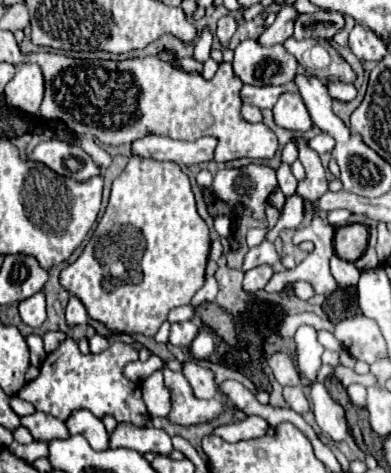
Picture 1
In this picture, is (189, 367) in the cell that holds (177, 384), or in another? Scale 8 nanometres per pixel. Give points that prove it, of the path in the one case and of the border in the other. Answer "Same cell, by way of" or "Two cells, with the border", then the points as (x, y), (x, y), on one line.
Two cells, with the border (182, 371), (182, 374), (190, 383), (194, 394), (198, 398), (210, 401), (218, 396)

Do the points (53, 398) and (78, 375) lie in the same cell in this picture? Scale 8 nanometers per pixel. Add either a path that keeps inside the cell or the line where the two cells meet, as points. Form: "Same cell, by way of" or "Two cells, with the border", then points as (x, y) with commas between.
Same cell, by way of (64, 383)

